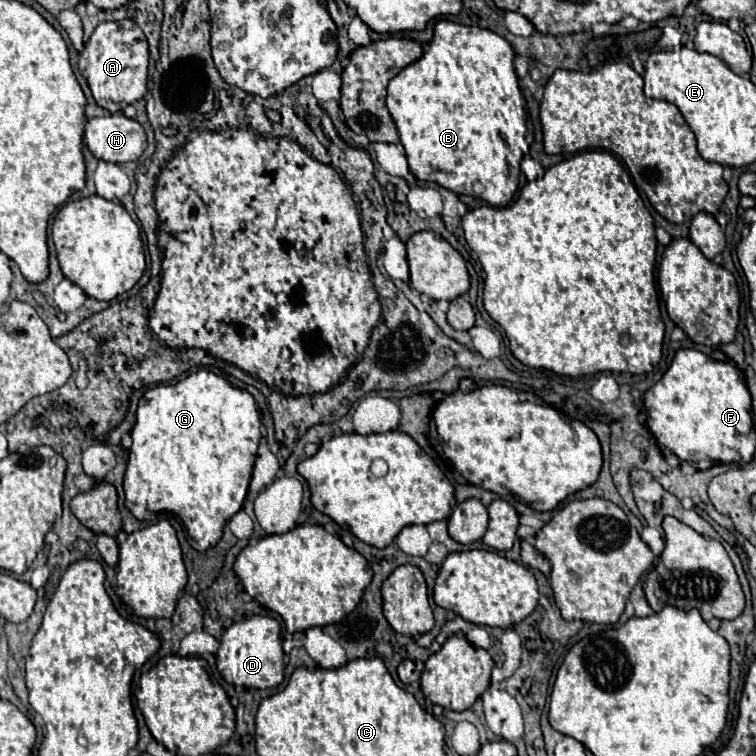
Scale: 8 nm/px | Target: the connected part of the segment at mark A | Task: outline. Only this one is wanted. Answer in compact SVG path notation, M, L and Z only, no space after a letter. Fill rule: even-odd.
M131 19L101 23L79 57L79 71L87 79L91 93L103 109L111 113L123 111L127 105L139 101L147 93L147 65L149 47L143 31Z

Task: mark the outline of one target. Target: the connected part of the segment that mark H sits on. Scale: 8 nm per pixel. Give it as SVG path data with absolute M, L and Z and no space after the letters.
M123 113L89 119L85 125L85 143L97 159L113 163L135 161L147 147L143 127Z

